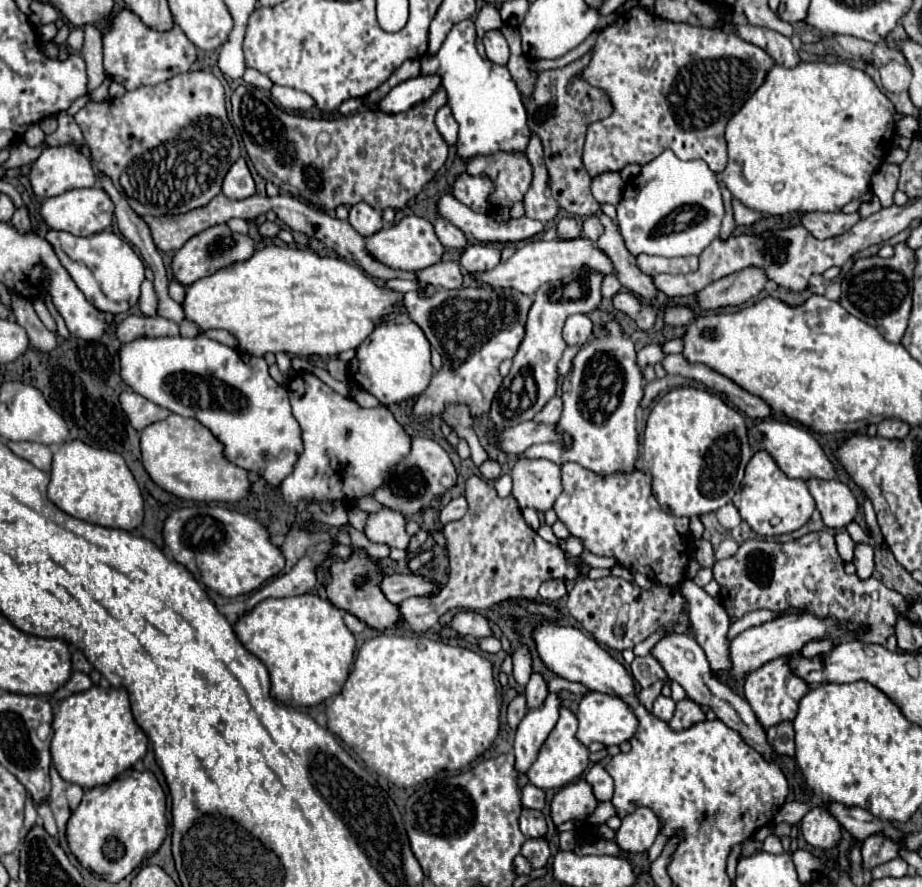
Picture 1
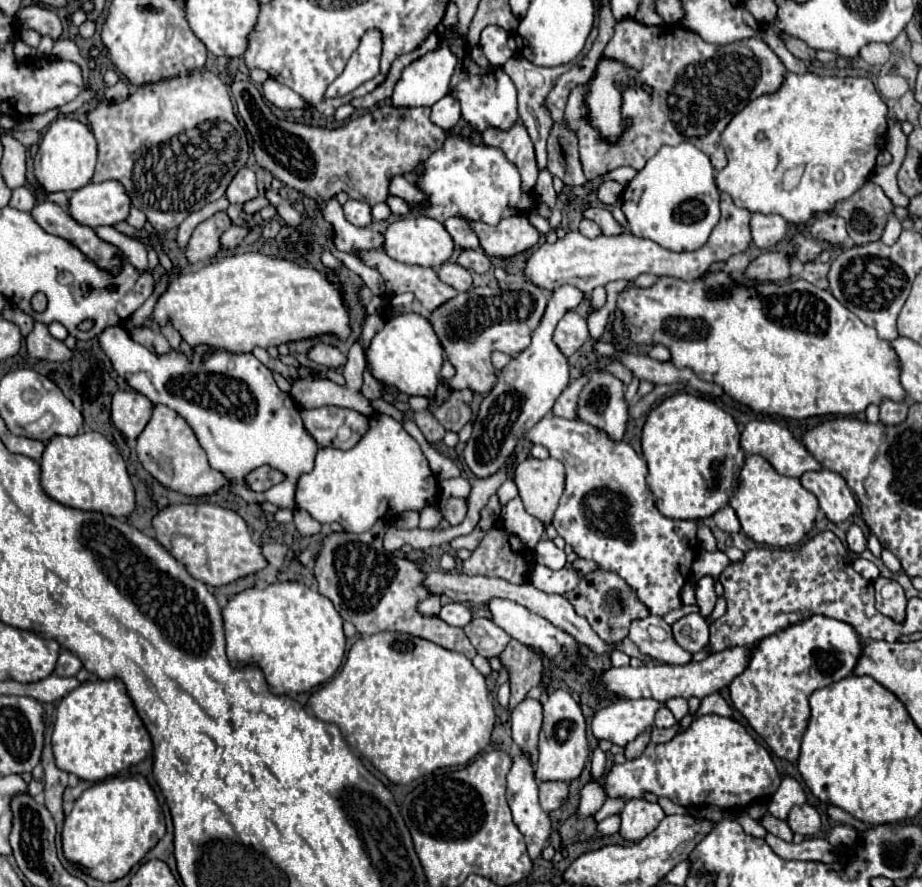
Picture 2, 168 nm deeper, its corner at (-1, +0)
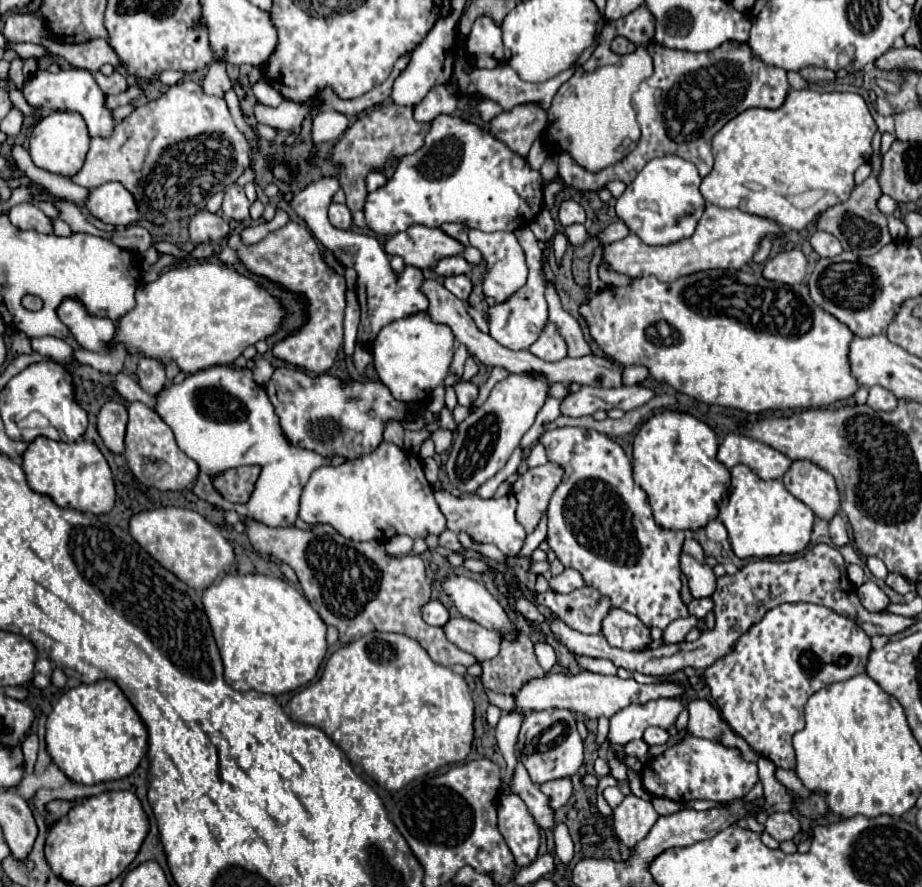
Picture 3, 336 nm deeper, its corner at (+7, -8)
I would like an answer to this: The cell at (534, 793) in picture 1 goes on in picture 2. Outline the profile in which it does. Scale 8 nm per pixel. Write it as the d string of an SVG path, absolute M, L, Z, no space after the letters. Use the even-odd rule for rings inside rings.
M541 782L539 784L539 802L545 812L557 810L567 796L567 782Z

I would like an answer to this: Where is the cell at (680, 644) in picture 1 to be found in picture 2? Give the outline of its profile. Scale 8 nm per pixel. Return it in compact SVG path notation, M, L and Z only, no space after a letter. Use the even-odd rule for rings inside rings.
M647 616L645 620L631 622L629 638L635 642L639 652L651 656L661 664L689 664L693 654L683 650L675 640L671 626L661 616Z

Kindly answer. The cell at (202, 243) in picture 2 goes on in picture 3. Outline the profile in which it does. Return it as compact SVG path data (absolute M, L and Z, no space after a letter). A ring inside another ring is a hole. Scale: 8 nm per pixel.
M203 210L191 218L189 234L191 234L193 244L201 244L207 240L219 240L229 234L229 224L221 216L211 214L209 210Z

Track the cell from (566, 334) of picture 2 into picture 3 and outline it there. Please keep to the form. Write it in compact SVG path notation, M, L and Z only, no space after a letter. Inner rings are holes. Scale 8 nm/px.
M547 324L543 334L529 346L529 352L541 360L557 362L567 356L567 346L565 346L563 338L559 336L557 328L553 324Z

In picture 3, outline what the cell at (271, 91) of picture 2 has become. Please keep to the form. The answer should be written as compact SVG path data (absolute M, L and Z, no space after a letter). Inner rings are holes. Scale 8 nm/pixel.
M257 82L257 84L253 84L251 88L253 88L255 98L257 98L261 104L267 104L267 106L279 106L279 104L283 102L281 92L277 92L269 82Z

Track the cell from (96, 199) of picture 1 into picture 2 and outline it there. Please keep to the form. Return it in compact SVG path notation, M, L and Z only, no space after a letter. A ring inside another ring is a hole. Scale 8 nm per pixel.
M119 182L87 184L69 194L69 216L89 228L115 226L129 214L129 196Z

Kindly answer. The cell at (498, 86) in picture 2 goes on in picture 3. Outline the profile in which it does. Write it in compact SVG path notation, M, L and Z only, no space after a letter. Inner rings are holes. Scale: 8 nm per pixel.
M487 98L481 100L481 104L477 106L477 110L479 110L479 114L481 114L481 118L483 118L485 122L489 122L491 118L495 118L499 112L503 112L503 108L499 108L499 104L495 104L495 102L487 100Z

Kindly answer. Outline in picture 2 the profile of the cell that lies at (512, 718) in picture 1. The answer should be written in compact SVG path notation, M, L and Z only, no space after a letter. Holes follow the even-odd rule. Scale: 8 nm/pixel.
M511 640L501 652L501 662L511 674L509 710L513 710L527 692L541 682L541 656L517 640Z

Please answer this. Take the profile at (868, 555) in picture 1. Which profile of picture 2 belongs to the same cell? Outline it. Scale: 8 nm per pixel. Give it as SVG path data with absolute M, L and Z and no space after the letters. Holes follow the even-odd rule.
M855 524L847 530L847 546L851 552L857 552L857 554L861 554L867 548L867 538L861 532L861 528Z

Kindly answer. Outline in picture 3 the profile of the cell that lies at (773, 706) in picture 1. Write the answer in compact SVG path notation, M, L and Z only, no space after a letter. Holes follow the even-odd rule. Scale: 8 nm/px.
M803 602L779 604L771 608L759 624L753 624L735 642L735 648L727 656L719 658L715 664L711 664L711 668L705 668L703 676L727 724L739 736L743 736L757 754L769 758L779 768L793 770L795 750L791 738L795 732L805 728L803 706L807 698L833 682L849 680L861 674L867 666L869 652L871 652L869 636L853 620L833 612L831 608Z

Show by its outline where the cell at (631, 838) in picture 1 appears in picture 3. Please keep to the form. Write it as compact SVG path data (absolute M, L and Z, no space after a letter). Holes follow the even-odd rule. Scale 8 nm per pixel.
M635 794L625 796L625 800L613 810L615 832L627 848L633 848L639 840L643 840L657 818L659 814L651 806L651 802Z

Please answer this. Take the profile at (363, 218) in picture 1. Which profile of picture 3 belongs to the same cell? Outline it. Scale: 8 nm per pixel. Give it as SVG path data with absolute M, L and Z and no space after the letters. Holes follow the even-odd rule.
M331 202L329 206L329 222L339 228L339 230L349 230L349 226L353 224L353 218L351 218L351 212L345 204L337 204L337 202Z

